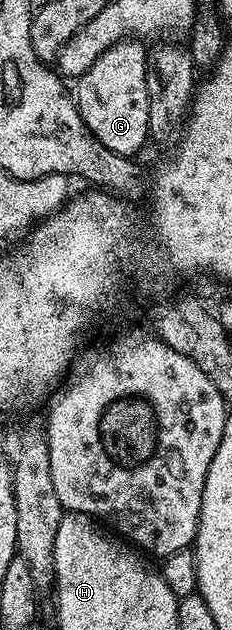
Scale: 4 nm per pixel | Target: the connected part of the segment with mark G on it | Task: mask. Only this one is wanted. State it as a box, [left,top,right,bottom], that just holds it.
[73,37,149,156]

